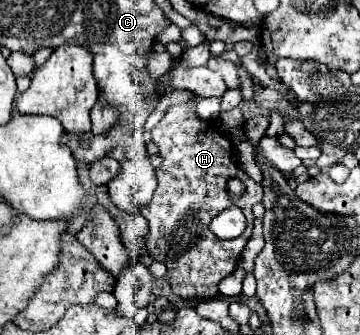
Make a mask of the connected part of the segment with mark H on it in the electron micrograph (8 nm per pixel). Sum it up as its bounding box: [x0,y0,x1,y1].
[142,107,262,299]

